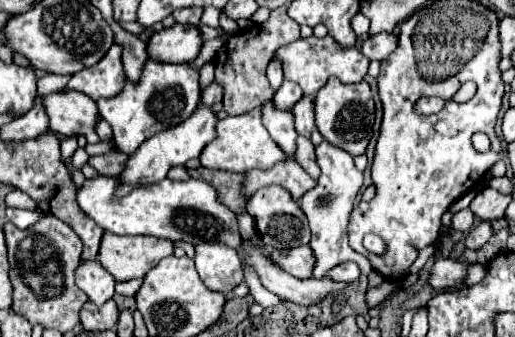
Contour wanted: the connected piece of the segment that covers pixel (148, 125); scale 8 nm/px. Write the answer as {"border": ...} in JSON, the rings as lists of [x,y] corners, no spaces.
{"border":[[[149,59],[143,67],[141,79],[133,85],[125,81],[123,93],[113,99],[99,99],[98,111],[105,121],[113,127],[113,139],[116,147],[127,155],[136,151],[136,145],[141,145],[145,139],[155,135],[165,127],[173,127],[185,121],[201,101],[199,87],[199,71],[191,65],[171,65]]]}

